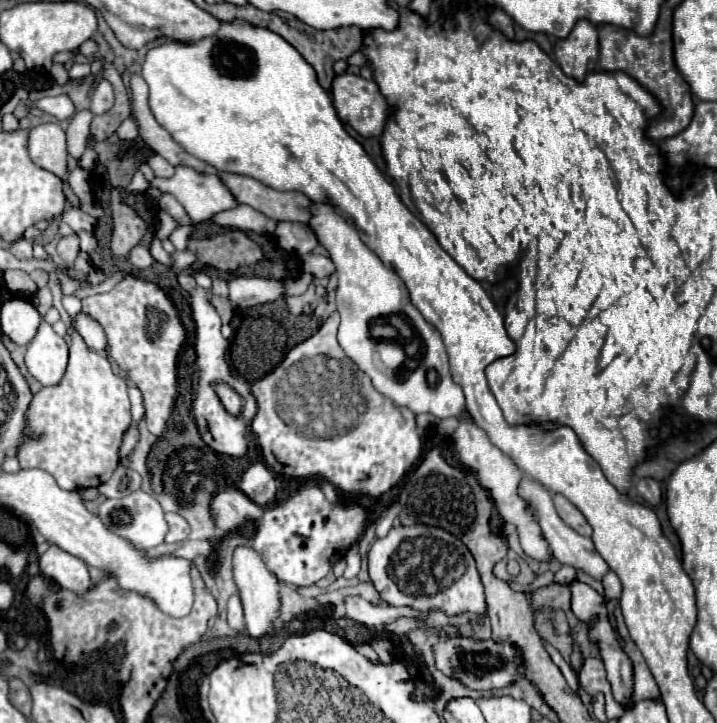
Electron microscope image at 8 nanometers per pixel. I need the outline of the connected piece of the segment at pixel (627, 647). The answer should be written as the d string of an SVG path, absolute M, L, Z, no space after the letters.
M615 608L613 610L613 616L615 616L615 630L623 642L623 650L625 654L631 654L631 662L633 662L633 704L635 702L641 702L641 700L659 700L661 694L659 694L659 688L655 692L655 680L653 680L653 674L649 672L641 652L637 650L637 646L633 644L633 640L629 638L627 634L627 628L623 624L623 616L621 616L621 610Z

